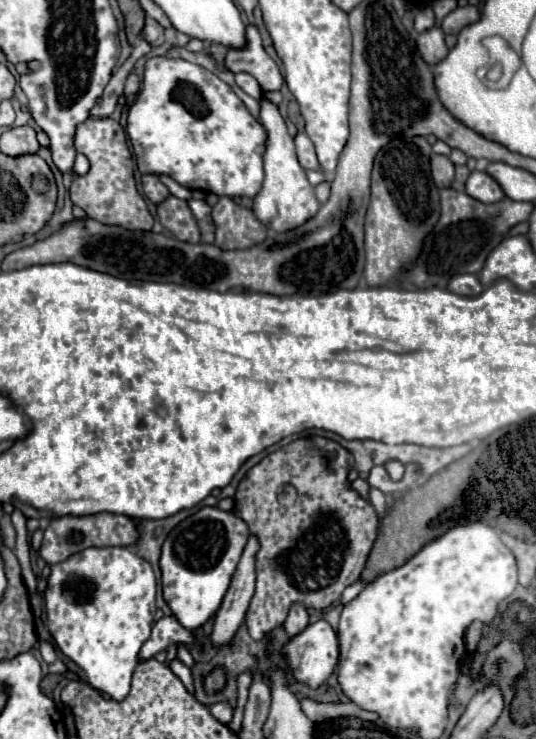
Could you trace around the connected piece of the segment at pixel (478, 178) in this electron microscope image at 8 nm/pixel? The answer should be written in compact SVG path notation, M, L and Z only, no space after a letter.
M473 171L467 179L467 195L475 197L481 203L495 203L505 197L501 185L485 171Z

